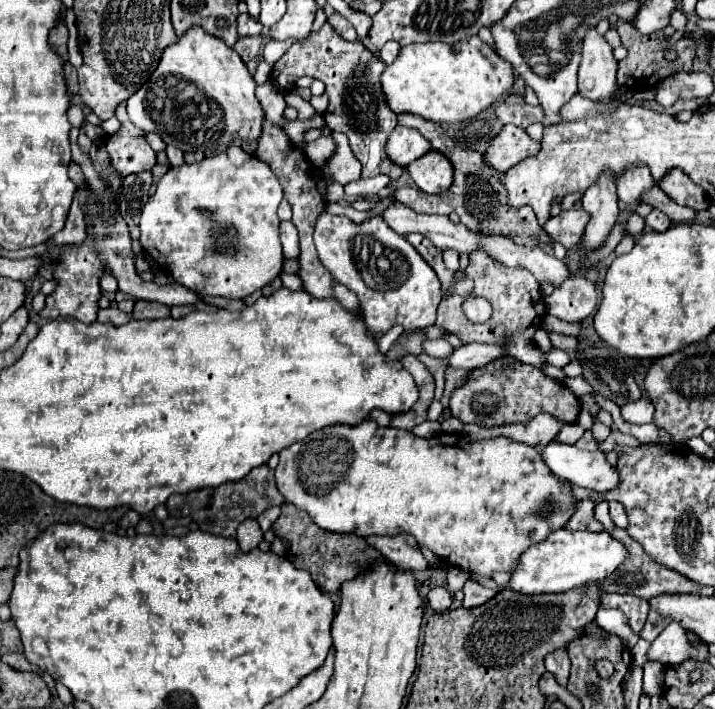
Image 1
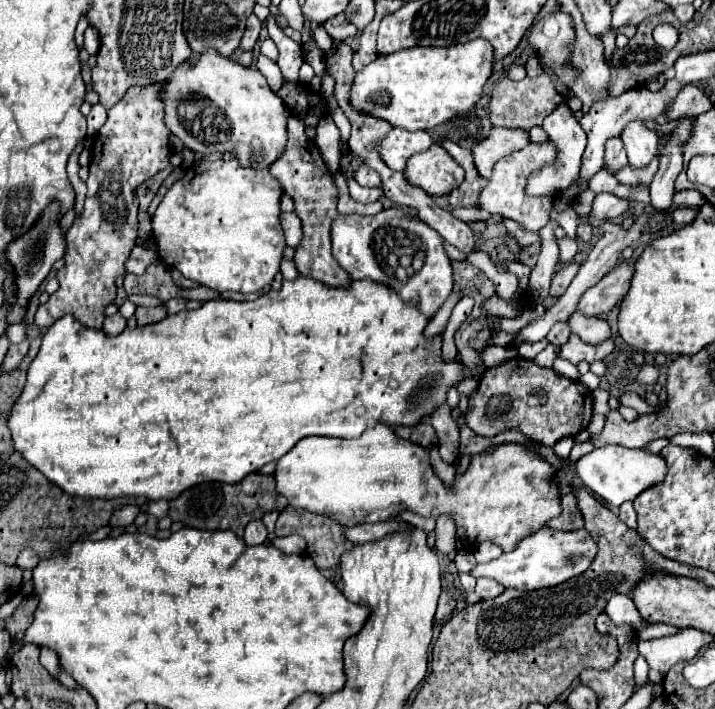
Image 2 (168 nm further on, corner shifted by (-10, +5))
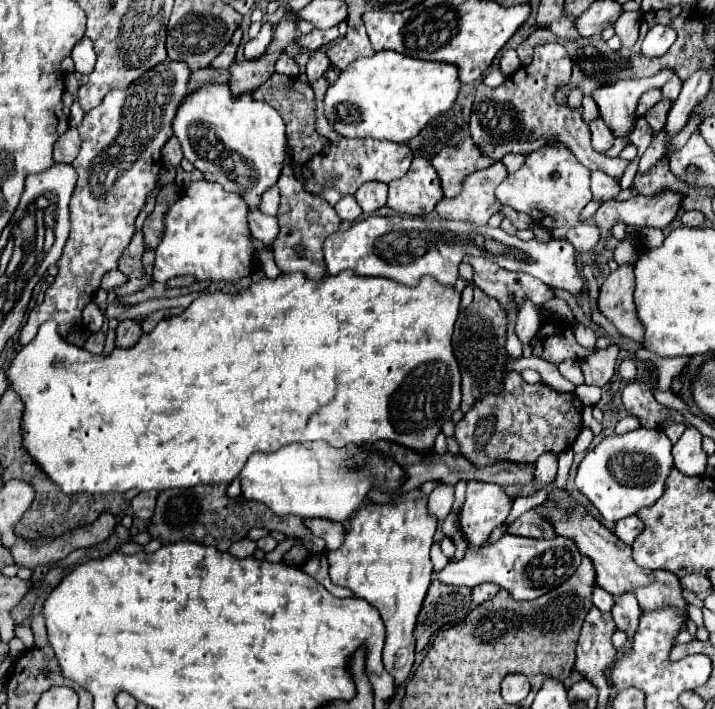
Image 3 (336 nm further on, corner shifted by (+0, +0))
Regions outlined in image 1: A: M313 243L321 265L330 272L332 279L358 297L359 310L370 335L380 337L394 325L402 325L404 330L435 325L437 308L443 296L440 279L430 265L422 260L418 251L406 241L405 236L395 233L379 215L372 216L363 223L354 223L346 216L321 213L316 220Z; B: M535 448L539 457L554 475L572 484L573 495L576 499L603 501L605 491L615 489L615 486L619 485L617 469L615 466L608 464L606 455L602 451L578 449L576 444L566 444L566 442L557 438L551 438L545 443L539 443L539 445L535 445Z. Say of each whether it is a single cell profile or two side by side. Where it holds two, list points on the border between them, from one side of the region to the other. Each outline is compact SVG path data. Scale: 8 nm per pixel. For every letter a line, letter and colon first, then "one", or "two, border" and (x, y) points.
A: one
B: two, border (572, 484), (592, 488), (603, 494)

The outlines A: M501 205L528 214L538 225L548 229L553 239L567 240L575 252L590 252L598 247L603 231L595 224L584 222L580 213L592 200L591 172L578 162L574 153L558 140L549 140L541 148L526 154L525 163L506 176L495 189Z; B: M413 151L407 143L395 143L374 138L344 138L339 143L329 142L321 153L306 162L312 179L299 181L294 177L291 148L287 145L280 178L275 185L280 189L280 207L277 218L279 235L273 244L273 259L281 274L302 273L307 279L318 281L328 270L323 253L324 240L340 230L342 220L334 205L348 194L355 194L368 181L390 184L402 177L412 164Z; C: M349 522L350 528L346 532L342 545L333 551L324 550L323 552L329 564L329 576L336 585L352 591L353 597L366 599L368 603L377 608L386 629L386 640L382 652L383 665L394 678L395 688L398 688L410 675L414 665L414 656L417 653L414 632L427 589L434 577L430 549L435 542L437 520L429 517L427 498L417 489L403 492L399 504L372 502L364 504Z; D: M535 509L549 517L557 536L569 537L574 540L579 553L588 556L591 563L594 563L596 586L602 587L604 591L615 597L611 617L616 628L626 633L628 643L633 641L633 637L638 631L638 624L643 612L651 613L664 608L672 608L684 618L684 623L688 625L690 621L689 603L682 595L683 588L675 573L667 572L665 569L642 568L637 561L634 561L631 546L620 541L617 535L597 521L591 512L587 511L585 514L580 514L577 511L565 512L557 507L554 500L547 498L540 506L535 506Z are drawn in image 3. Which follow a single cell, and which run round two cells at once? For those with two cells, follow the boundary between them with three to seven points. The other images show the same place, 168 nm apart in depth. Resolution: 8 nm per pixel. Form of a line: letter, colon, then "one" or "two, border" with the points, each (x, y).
A: one
B: two, border (305, 181), (303, 185), (307, 191), (314, 195), (319, 195), (333, 205)
C: one
D: two, border (615, 598), (621, 593), (631, 593), (642, 612)

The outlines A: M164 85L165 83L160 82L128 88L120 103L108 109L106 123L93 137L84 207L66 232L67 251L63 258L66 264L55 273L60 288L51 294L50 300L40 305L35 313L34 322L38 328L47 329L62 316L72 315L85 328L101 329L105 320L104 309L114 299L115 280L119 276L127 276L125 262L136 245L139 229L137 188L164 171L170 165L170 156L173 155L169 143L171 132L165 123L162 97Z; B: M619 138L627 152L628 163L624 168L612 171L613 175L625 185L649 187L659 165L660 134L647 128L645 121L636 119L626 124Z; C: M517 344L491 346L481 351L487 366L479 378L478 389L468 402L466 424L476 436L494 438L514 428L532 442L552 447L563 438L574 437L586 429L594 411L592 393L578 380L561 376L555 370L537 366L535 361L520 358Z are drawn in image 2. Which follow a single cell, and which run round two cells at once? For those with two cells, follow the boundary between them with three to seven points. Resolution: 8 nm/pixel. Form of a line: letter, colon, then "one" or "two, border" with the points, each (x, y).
A: one
B: two, border (660, 148), (647, 163), (639, 167), (634, 167), (628, 163)
C: two, border (518, 357), (513, 357), (487, 368)

